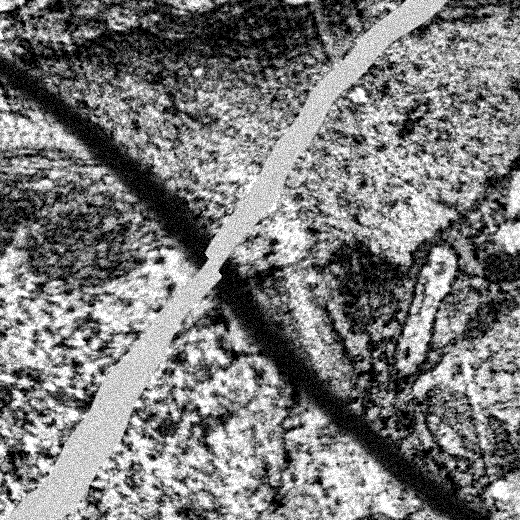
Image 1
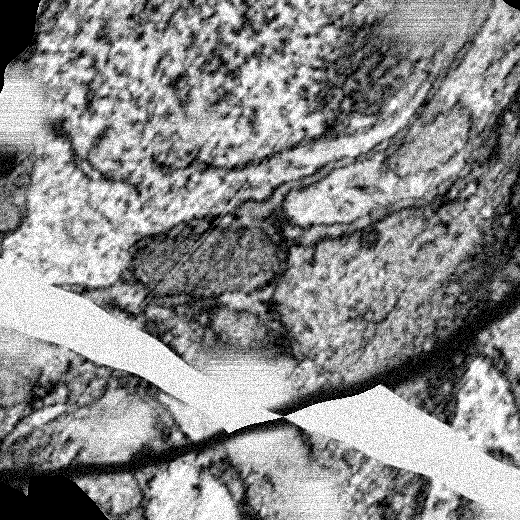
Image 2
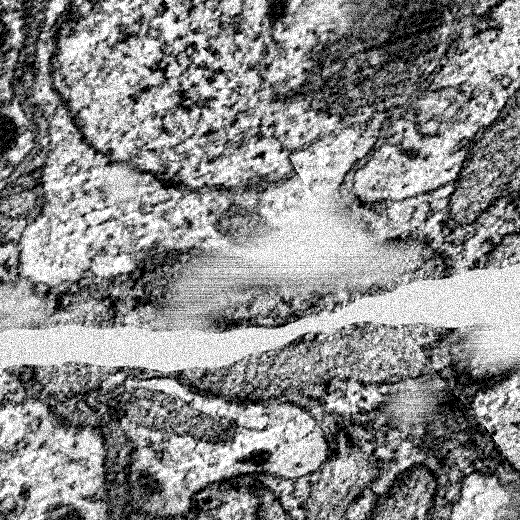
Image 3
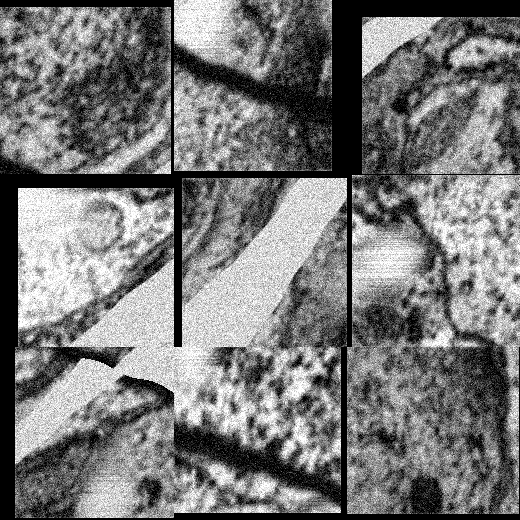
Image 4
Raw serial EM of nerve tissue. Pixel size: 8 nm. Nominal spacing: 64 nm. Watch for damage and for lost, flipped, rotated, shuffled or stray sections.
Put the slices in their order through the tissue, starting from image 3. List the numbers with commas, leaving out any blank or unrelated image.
3, 2, 1, 4

